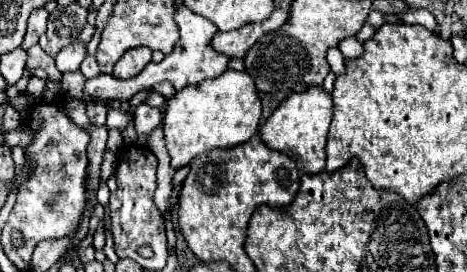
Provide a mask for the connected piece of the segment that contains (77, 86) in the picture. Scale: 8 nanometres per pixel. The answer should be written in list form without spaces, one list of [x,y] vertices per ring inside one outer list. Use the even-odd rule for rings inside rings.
[[[81,71],[65,73],[63,79],[61,79],[61,89],[63,89],[69,97],[81,99],[81,97],[83,97],[83,75],[81,75]]]

